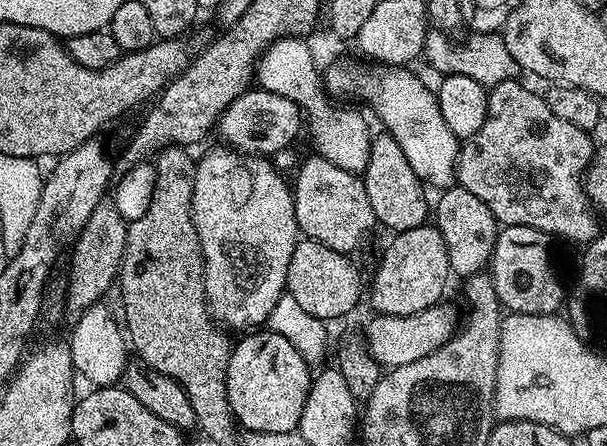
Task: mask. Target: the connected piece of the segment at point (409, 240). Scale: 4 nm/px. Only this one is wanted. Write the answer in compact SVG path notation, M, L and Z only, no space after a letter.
M426 224L390 237L389 247L381 254L381 263L373 274L373 310L391 316L411 316L438 305L451 279L447 246L436 225Z

